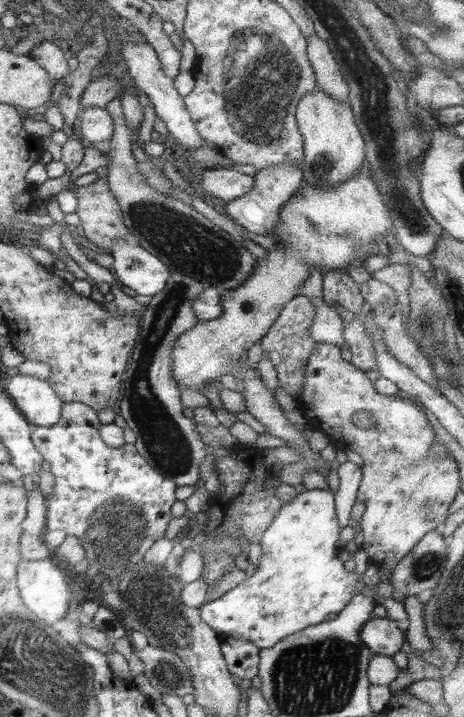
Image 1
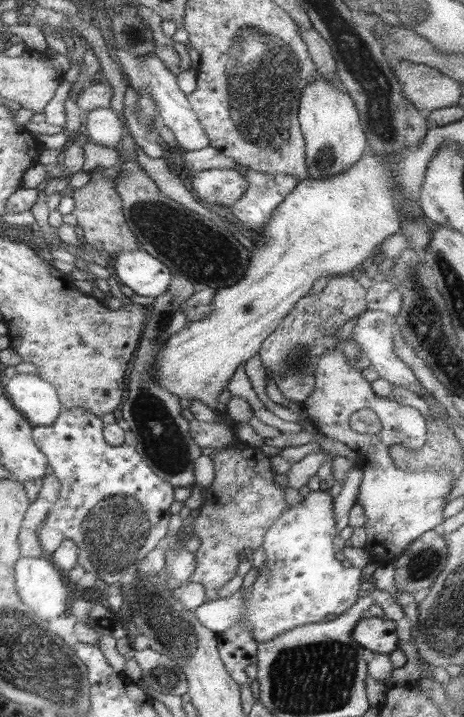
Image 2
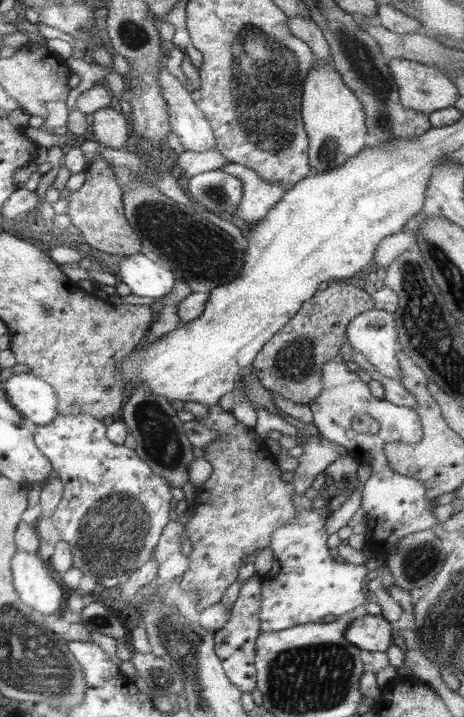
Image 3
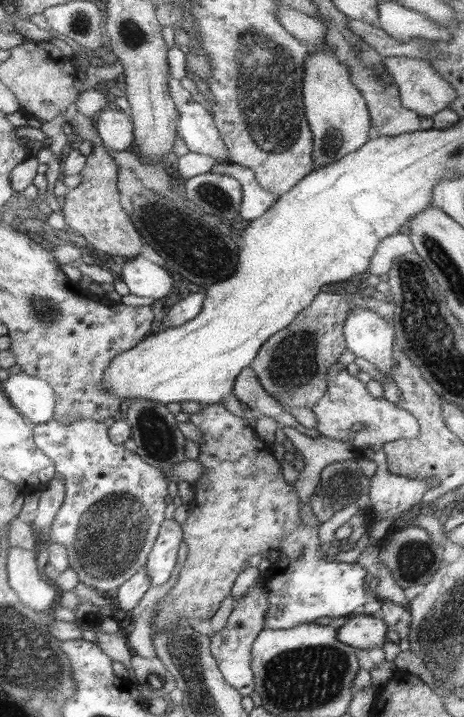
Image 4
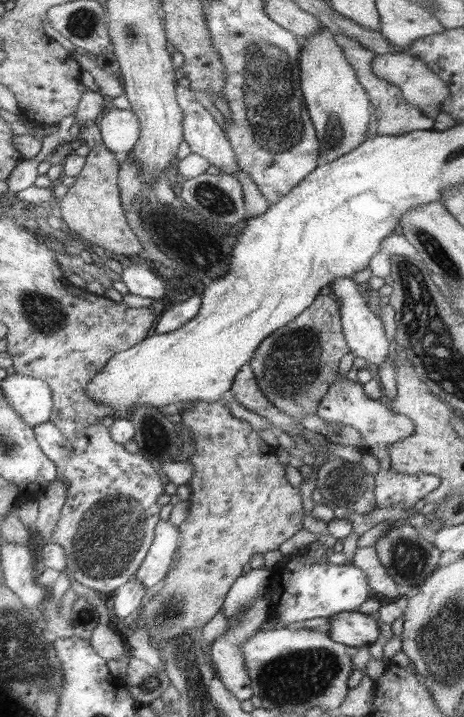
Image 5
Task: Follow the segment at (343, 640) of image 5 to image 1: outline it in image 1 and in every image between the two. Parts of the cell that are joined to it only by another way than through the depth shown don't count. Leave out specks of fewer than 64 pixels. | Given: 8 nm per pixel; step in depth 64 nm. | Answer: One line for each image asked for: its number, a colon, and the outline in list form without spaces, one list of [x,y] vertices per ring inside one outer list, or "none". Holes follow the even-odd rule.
1: [[[391,618],[369,620],[363,630],[363,642],[373,654],[393,658],[409,644],[409,630],[403,630],[401,624]]]
2: [[[365,618],[355,628],[355,642],[373,654],[391,656],[399,650],[399,626],[387,618]]]
3: [[[365,616],[357,618],[347,632],[349,644],[355,644],[359,650],[367,650],[371,654],[385,652],[393,646],[393,622],[383,616]]]
4: [[[355,616],[343,624],[339,630],[339,642],[355,648],[355,650],[383,650],[389,632],[387,620],[381,616]]]

